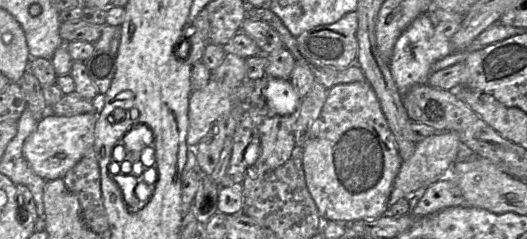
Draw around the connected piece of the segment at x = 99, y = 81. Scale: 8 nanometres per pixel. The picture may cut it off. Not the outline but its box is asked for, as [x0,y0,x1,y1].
[84,50,116,95]

